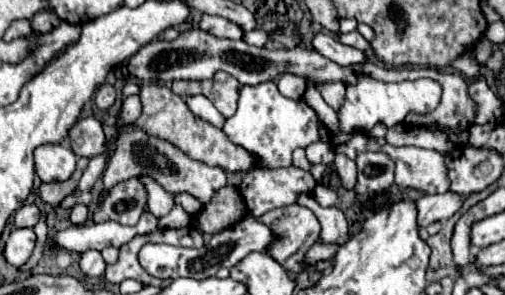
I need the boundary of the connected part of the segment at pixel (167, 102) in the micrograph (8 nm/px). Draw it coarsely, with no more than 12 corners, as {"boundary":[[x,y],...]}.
{"boundary":[[143,83],[135,125],[225,171],[257,157],[195,117],[169,87]]}

